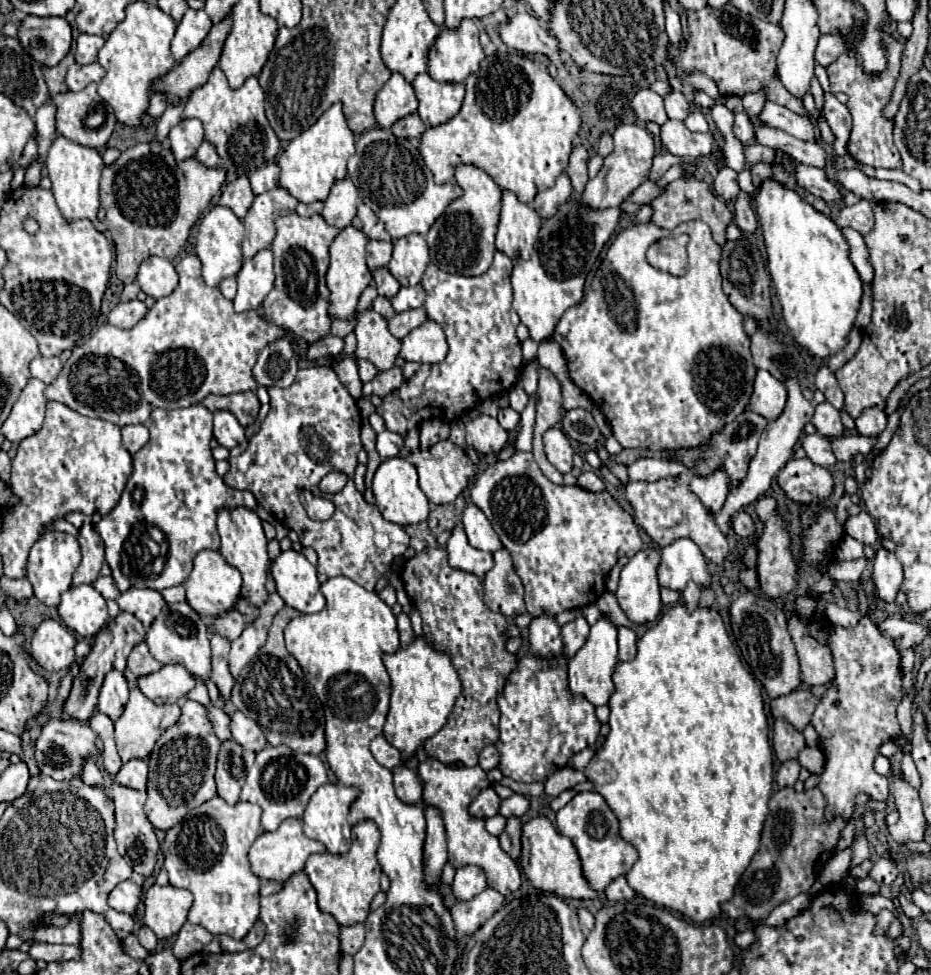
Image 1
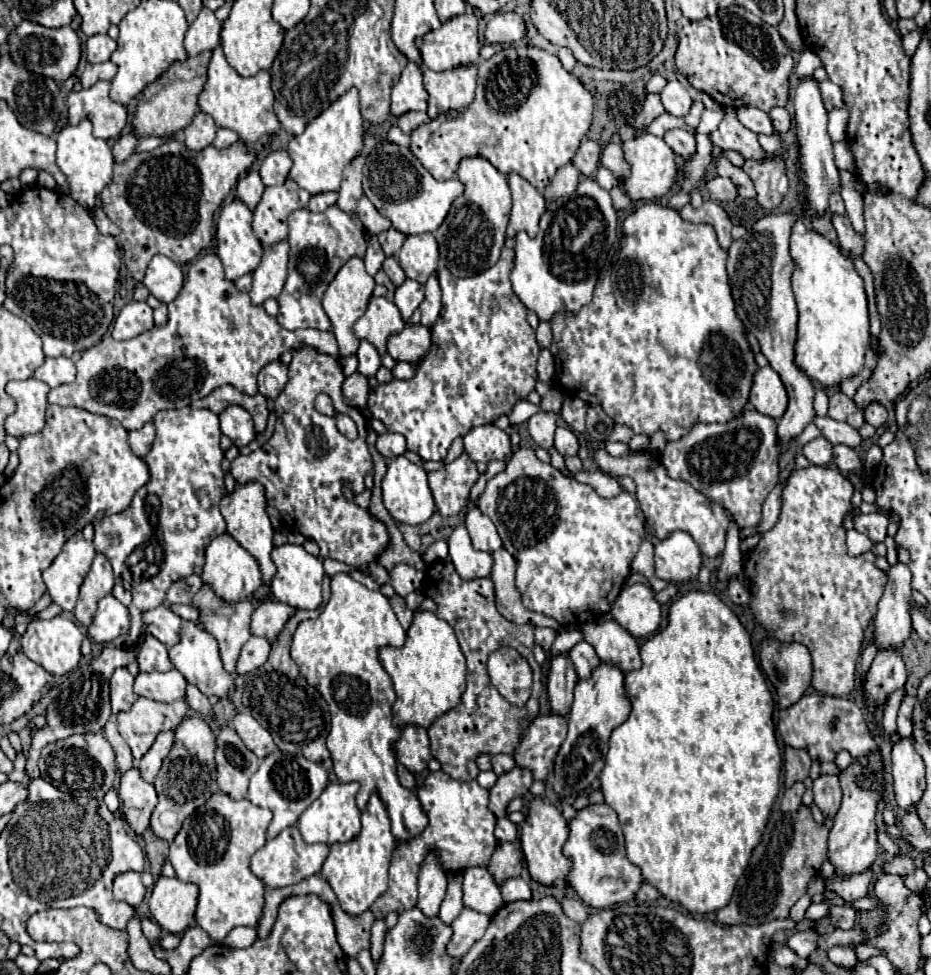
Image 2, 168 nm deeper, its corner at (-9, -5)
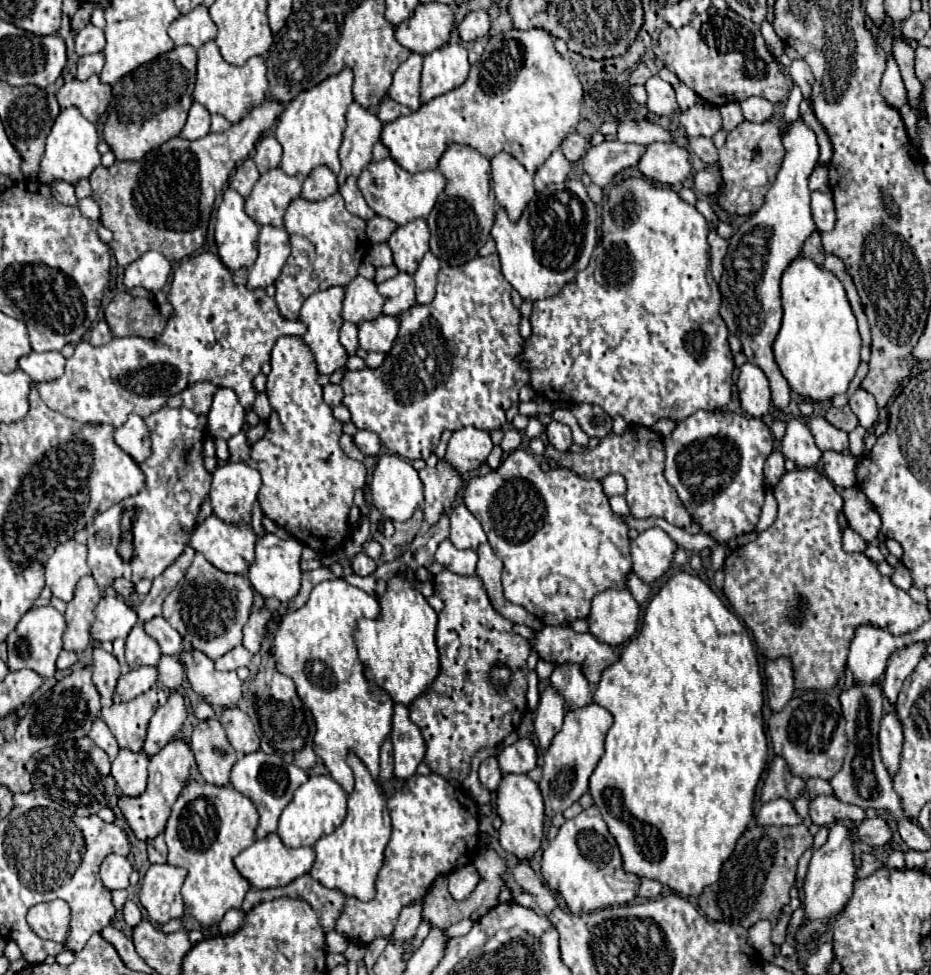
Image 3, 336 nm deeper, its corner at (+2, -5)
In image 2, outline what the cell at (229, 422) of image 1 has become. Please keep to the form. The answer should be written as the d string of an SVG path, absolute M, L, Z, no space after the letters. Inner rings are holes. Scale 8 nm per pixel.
M240 405L226 407L220 413L220 431L234 441L236 447L246 447L254 439L254 423L252 415Z

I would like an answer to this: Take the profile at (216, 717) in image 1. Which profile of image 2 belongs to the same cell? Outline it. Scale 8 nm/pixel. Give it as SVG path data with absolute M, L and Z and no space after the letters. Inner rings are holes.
M188 685L186 687L186 701L194 711L200 713L212 713L212 705L208 703L208 697L200 693L200 689L196 685Z

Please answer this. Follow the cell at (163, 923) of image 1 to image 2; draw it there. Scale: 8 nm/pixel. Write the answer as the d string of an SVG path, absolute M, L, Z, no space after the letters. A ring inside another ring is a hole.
M160 877L150 895L150 913L168 933L182 933L194 921L198 887L178 877Z

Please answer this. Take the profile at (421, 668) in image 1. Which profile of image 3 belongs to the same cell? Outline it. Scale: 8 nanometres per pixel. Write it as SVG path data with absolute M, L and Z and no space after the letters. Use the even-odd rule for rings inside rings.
M407 573L405 577L395 577L389 581L389 589L379 597L381 617L375 621L359 619L355 635L367 681L385 691L393 703L403 705L411 705L417 697L421 697L441 673L439 649L435 641L437 613L431 609L425 597L413 589L415 581L411 577L413 575Z

